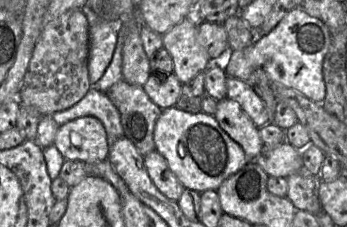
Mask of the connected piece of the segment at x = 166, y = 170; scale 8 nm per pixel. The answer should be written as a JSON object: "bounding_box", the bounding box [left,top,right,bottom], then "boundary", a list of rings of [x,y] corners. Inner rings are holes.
{"bounding_box":[143,150,185,202],"boundary":[[[156,150],[143,158],[148,175],[157,189],[168,199],[177,202],[185,187],[171,171],[165,158]]]}

